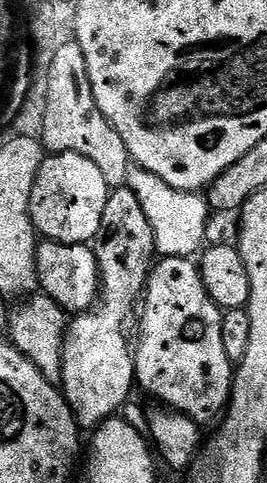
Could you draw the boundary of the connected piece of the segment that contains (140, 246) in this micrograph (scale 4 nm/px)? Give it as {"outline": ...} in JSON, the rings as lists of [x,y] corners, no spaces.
{"outline":[[[128,186],[114,187],[109,190],[108,200],[106,201],[106,210],[102,212],[102,225],[98,225],[98,233],[94,240],[94,250],[96,252],[96,264],[100,270],[100,294],[98,302],[91,309],[79,312],[75,316],[76,319],[67,324],[64,332],[64,360],[62,361],[62,369],[60,370],[59,382],[62,384],[64,399],[70,405],[73,415],[76,416],[77,423],[84,429],[95,429],[100,424],[106,422],[108,419],[113,418],[117,414],[116,411],[128,399],[128,394],[131,393],[132,387],[134,391],[134,384],[136,383],[136,361],[134,358],[133,348],[128,347],[128,335],[124,330],[128,327],[128,318],[132,315],[132,306],[141,302],[144,287],[148,283],[148,274],[152,272],[154,266],[154,256],[157,254],[156,242],[154,241],[154,229],[150,229],[150,221],[146,221],[146,213],[142,209],[142,205],[138,202],[138,197],[134,197],[134,193]]]}

